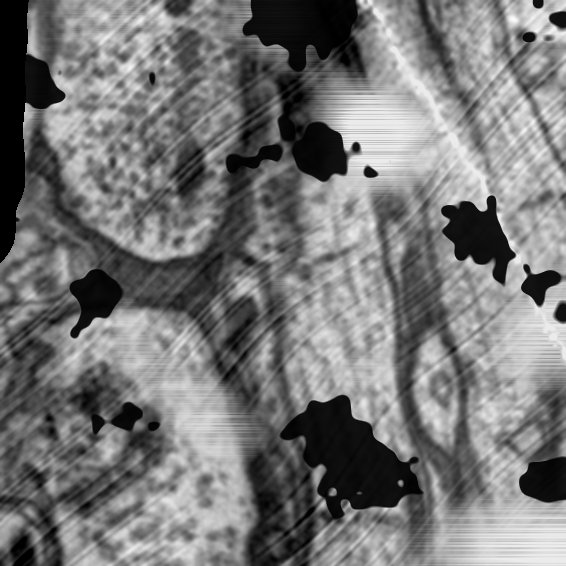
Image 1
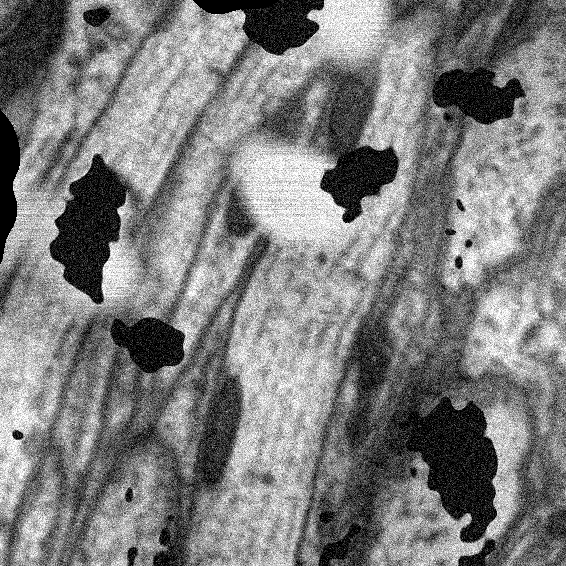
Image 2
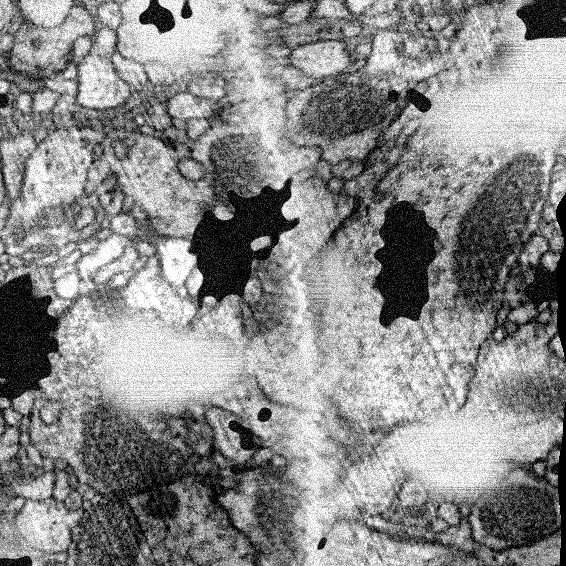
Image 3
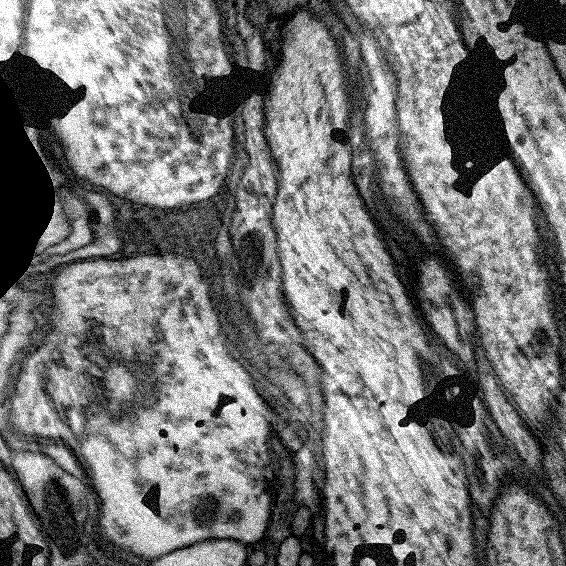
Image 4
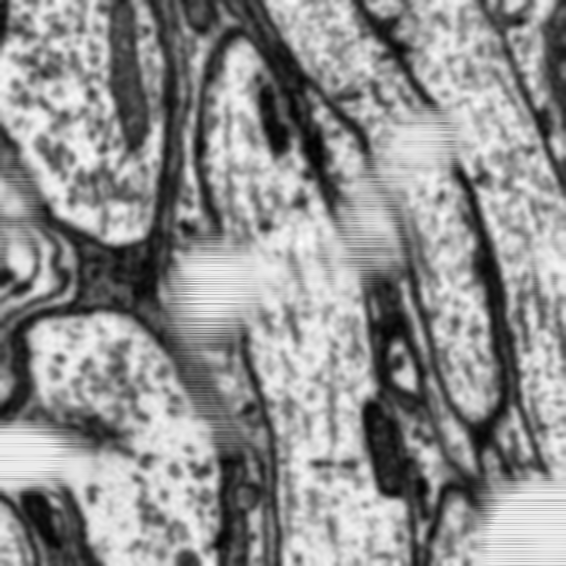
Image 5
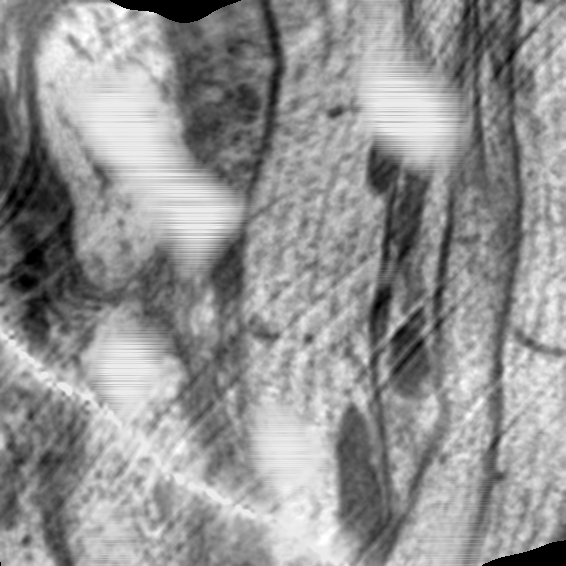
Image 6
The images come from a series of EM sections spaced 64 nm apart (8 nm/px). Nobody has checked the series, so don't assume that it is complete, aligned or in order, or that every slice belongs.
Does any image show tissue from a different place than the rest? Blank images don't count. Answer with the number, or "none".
3

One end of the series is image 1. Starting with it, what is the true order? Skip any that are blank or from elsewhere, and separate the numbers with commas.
1, 4, 5, 6, 2

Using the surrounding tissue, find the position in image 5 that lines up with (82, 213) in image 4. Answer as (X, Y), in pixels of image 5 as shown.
(40, 253)

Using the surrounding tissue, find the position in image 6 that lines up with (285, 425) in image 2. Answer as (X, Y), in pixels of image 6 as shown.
(310, 167)

